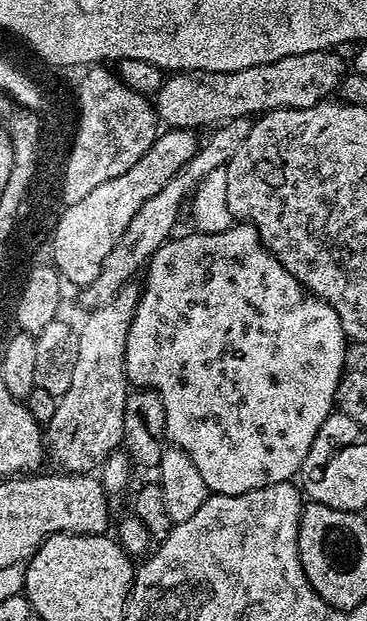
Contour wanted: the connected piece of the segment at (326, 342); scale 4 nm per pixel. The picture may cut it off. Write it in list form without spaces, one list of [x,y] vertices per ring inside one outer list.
[[[239,222],[223,231],[203,231],[194,235],[182,235],[166,240],[160,249],[154,251],[144,268],[146,284],[141,284],[136,313],[128,329],[128,341],[124,349],[124,369],[127,384],[138,389],[149,389],[157,393],[164,403],[166,414],[166,438],[173,446],[180,448],[188,457],[192,457],[204,485],[216,495],[239,495],[252,489],[266,487],[270,483],[285,483],[293,480],[304,465],[304,457],[316,446],[316,440],[322,434],[324,421],[335,410],[336,385],[347,366],[346,352],[348,340],[336,317],[336,309],[323,299],[310,294],[302,284],[296,281],[280,261],[258,239],[258,230],[249,223]]]

